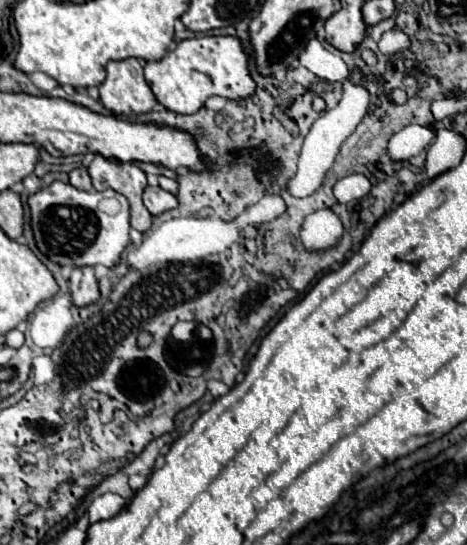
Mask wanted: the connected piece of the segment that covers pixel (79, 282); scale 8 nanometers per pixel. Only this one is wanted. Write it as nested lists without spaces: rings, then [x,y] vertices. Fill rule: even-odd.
[[[83,266],[83,268],[73,268],[71,278],[69,278],[69,292],[73,298],[73,304],[77,308],[95,304],[101,298],[93,268]]]

